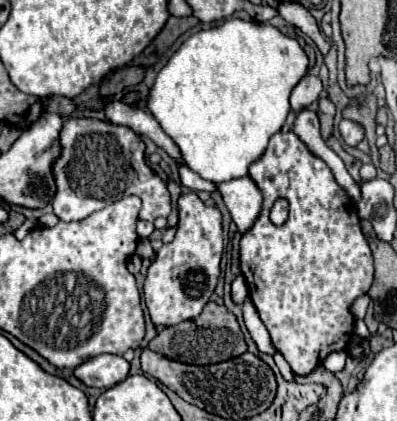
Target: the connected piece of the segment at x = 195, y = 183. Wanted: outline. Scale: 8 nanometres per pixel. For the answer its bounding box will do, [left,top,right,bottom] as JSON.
[178,164,218,194]

